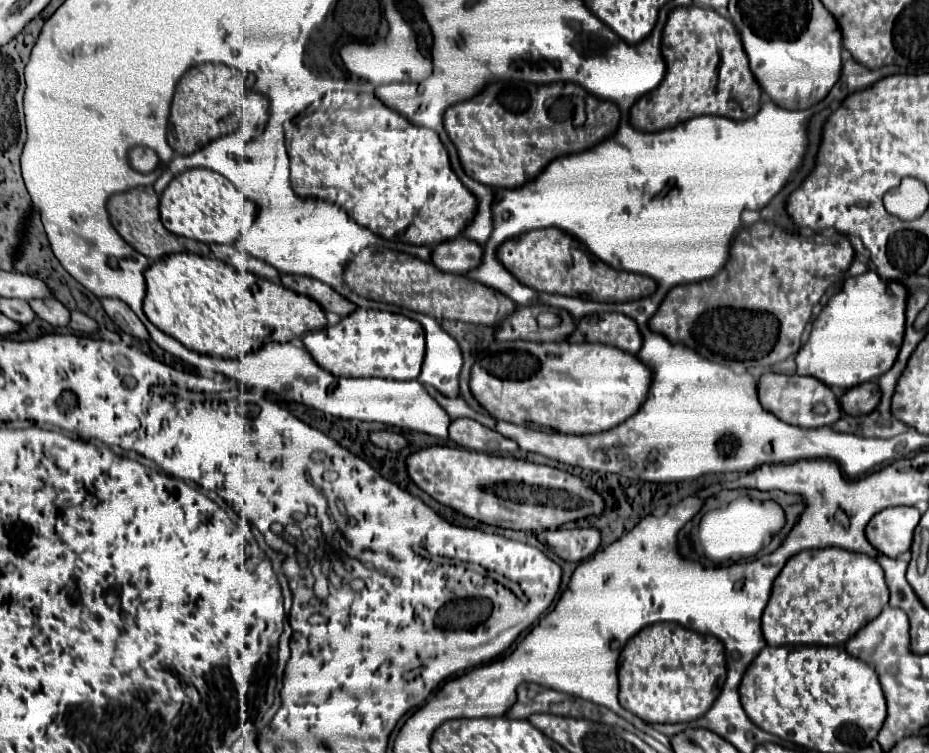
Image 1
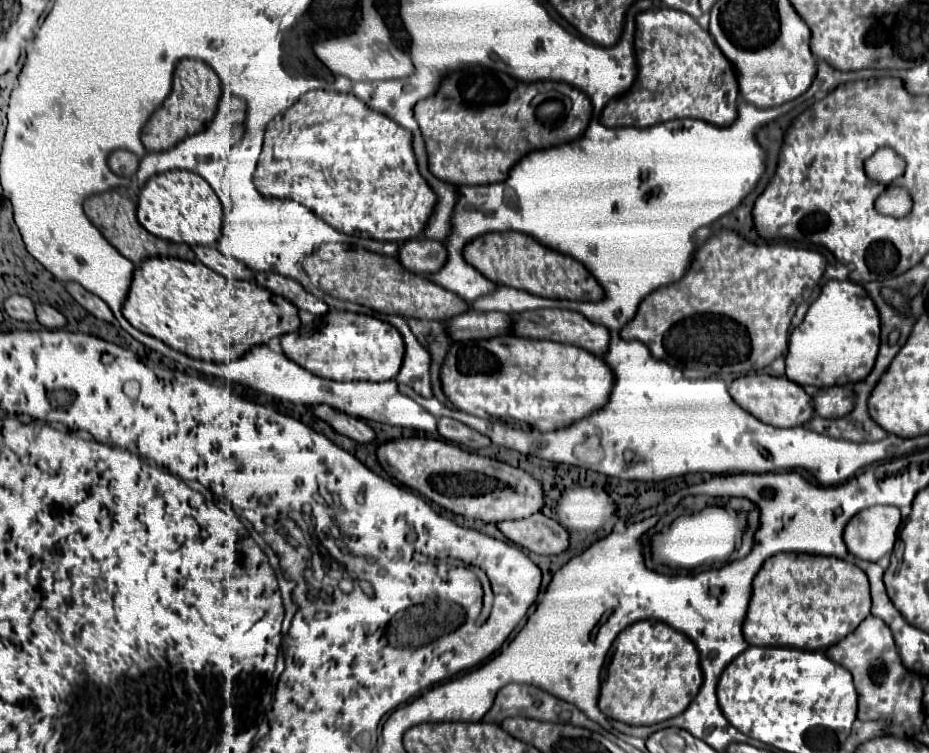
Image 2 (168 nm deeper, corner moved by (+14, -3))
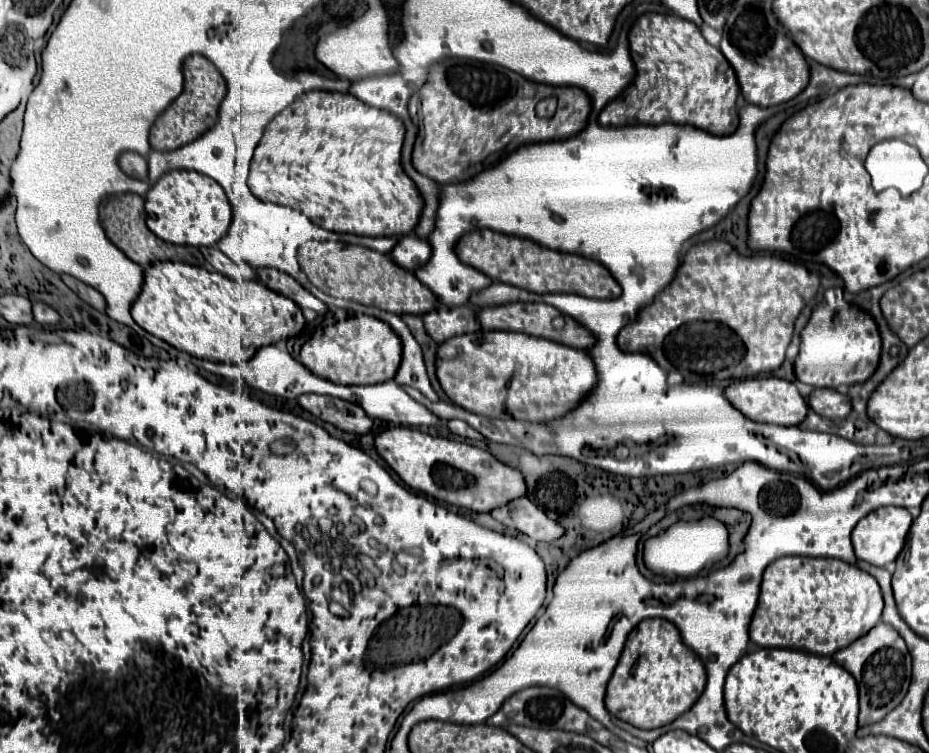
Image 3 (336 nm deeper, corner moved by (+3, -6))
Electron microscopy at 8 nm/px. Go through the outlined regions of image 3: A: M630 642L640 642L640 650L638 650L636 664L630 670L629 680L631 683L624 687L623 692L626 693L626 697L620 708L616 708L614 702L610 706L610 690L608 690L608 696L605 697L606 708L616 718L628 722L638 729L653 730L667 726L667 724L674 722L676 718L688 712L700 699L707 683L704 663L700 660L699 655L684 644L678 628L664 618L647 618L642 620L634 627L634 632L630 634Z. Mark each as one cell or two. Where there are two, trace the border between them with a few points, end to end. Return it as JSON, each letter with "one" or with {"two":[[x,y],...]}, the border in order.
{"A":"one"}

